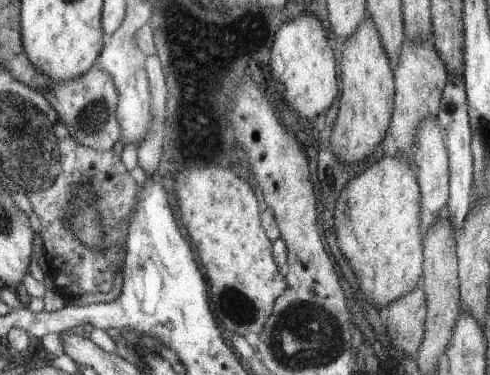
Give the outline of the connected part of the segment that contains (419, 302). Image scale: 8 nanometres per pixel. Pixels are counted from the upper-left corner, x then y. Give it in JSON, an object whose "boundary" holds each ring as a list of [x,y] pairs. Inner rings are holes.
{"boundary":[[[417,284],[405,295],[397,296],[383,311],[391,344],[401,348],[410,358],[418,351],[421,334],[424,334],[425,298],[423,286]]]}

